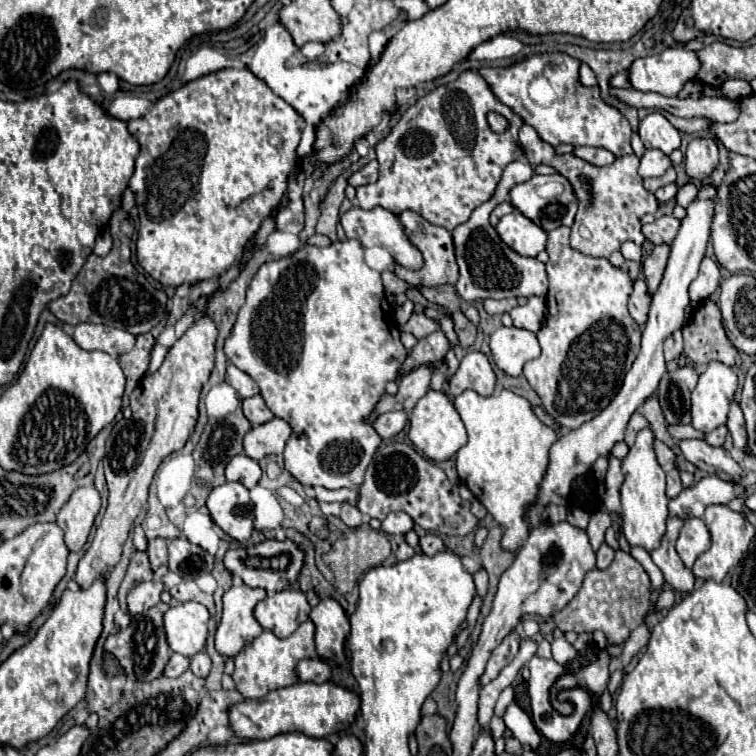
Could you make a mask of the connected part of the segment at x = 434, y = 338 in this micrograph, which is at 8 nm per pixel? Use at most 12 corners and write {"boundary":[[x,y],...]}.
{"boundary":[[441,330],[421,338],[409,350],[399,374],[419,366],[435,372],[451,344]]}

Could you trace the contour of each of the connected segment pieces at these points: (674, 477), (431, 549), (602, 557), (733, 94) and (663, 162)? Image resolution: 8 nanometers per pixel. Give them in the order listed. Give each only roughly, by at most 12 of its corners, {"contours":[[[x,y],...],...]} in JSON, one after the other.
{"contours":[[[679,470],[667,472],[667,496],[675,498],[683,486]],[[437,534],[419,538],[423,554],[441,552],[443,540]],[[601,544],[597,550],[597,566],[599,570],[611,564],[613,550],[607,544]],[[727,80],[723,96],[741,100],[753,92],[747,80]],[[659,150],[643,152],[639,176],[657,178],[671,166]]]}

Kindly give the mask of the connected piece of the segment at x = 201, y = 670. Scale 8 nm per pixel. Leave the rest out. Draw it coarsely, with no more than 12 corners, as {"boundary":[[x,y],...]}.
{"boundary":[[207,654],[191,658],[191,672],[207,678],[211,658]]}

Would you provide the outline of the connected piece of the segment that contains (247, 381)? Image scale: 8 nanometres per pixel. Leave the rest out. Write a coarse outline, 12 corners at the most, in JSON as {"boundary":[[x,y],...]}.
{"boundary":[[233,364],[227,366],[227,382],[241,398],[259,394],[245,372]]}

